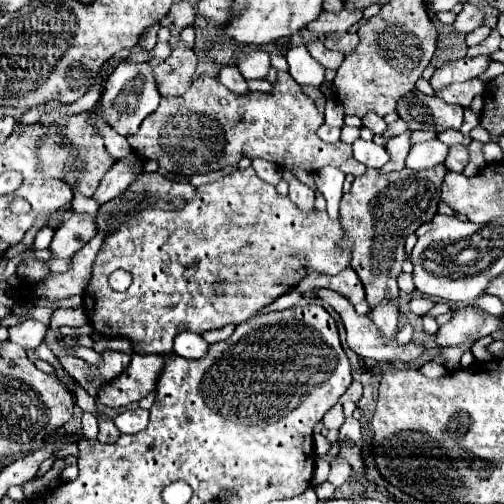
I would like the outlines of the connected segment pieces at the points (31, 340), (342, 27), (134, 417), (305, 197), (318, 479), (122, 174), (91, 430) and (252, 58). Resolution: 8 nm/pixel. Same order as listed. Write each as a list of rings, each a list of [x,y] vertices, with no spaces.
[[[24,320],[24,322],[8,328],[8,332],[10,332],[8,340],[20,344],[26,350],[30,350],[30,348],[34,350],[34,348],[38,348],[42,344],[46,330],[48,330],[48,326],[44,326],[38,320]]]
[[[344,8],[340,12],[326,12],[326,10],[322,10],[320,16],[314,22],[308,24],[308,30],[324,34],[324,36],[326,34],[334,34],[334,32],[342,34],[352,24],[356,24],[360,18],[362,18],[362,10],[348,10],[348,8]]]
[[[138,406],[128,408],[114,418],[114,424],[122,434],[136,434],[148,424],[148,410],[142,410]]]
[[[290,170],[282,172],[282,178],[288,182],[290,186],[290,200],[302,210],[302,212],[310,212],[314,210],[314,190],[306,184],[302,184]]]
[[[321,456],[316,462],[315,472],[313,476],[313,481],[316,485],[327,481],[330,472],[330,464],[326,460],[326,456]]]
[[[126,158],[122,160],[116,160],[116,164],[108,170],[108,174],[102,178],[100,186],[98,186],[98,192],[94,192],[94,200],[98,204],[106,204],[110,200],[114,200],[116,196],[120,196],[128,186],[130,182],[134,180],[134,172],[132,168],[126,164]]]
[[[84,412],[82,414],[82,436],[88,440],[94,440],[96,434],[98,434],[98,420],[92,414]]]
[[[266,52],[246,54],[240,58],[238,68],[246,80],[266,80],[270,70],[270,56]]]

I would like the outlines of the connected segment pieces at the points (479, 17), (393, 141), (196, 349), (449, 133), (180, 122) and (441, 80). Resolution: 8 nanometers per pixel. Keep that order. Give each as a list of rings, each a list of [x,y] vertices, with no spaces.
[[[464,4],[462,12],[456,16],[452,26],[456,28],[458,34],[470,34],[472,30],[476,30],[482,24],[482,20],[484,20],[484,14],[476,6]]]
[[[410,130],[400,134],[400,136],[394,136],[388,140],[386,144],[386,150],[390,154],[390,162],[384,164],[378,172],[394,172],[394,170],[402,170],[404,168],[404,158],[408,154],[408,150],[412,148],[410,144]]]
[[[180,332],[174,340],[174,352],[182,358],[202,358],[208,350],[208,342],[202,340],[200,334],[192,332]]]
[[[446,130],[446,132],[438,134],[438,140],[444,142],[446,146],[454,146],[454,144],[464,144],[464,146],[468,146],[468,144],[472,142],[470,136],[464,136],[464,134],[458,132],[458,130]]]
[[[278,72],[278,82],[274,84],[272,94],[250,92],[246,96],[236,96],[218,78],[200,76],[192,82],[186,96],[162,98],[156,112],[144,118],[144,124],[140,124],[138,134],[128,138],[128,144],[142,160],[156,160],[158,166],[164,168],[166,172],[174,172],[182,176],[214,172],[214,170],[238,164],[242,156],[262,158],[284,168],[304,168],[306,172],[316,172],[322,166],[336,166],[344,174],[362,176],[366,172],[366,166],[354,160],[350,144],[346,142],[328,144],[316,136],[316,130],[320,128],[322,122],[324,122],[324,116],[318,112],[314,100],[308,98],[300,90],[300,86],[292,80],[292,76],[286,72]]]
[[[488,56],[462,58],[456,62],[448,62],[434,72],[434,76],[430,78],[430,86],[434,88],[434,92],[444,90],[446,86],[450,86],[454,82],[466,82],[466,80],[472,80],[472,78],[484,74],[488,70],[488,66],[490,66]]]

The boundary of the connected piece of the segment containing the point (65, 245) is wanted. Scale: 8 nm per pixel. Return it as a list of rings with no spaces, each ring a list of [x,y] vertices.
[[[72,216],[66,220],[52,238],[54,258],[72,258],[92,236],[96,234],[96,224],[88,216]]]

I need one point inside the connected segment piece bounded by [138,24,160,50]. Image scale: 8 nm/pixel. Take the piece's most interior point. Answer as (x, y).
(148, 39)

